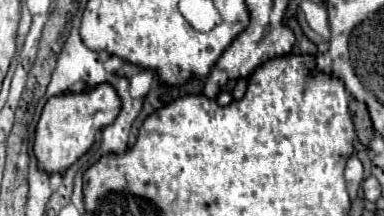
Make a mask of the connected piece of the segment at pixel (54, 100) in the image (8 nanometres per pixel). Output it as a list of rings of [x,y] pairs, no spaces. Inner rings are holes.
[[[100,83],[88,91],[80,93],[62,93],[48,99],[44,105],[42,117],[36,127],[36,139],[34,139],[34,155],[38,159],[38,165],[48,173],[64,173],[74,161],[78,161],[94,143],[96,131],[102,127],[114,123],[122,109],[122,101],[116,93],[116,89],[110,83]]]

